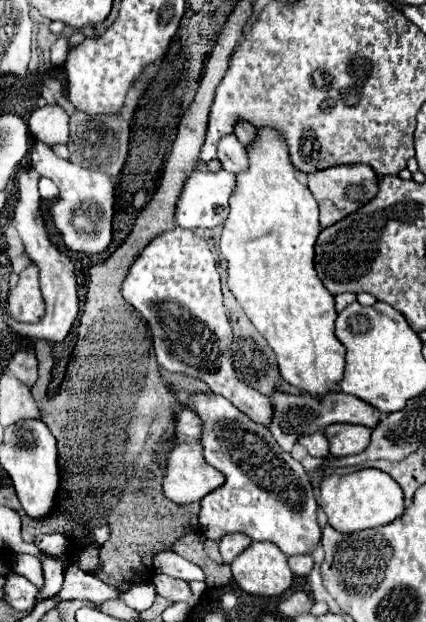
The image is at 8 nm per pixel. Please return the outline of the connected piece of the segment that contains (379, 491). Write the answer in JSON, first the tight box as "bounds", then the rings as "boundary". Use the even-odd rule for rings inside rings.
{"bounds":[321,468,405,534],"boundary":[[[365,468],[345,476],[339,474],[325,476],[321,482],[321,506],[327,514],[329,524],[337,532],[345,532],[345,534],[383,526],[399,518],[405,510],[403,490],[395,484],[395,480],[391,480],[391,476],[373,468]]]}

